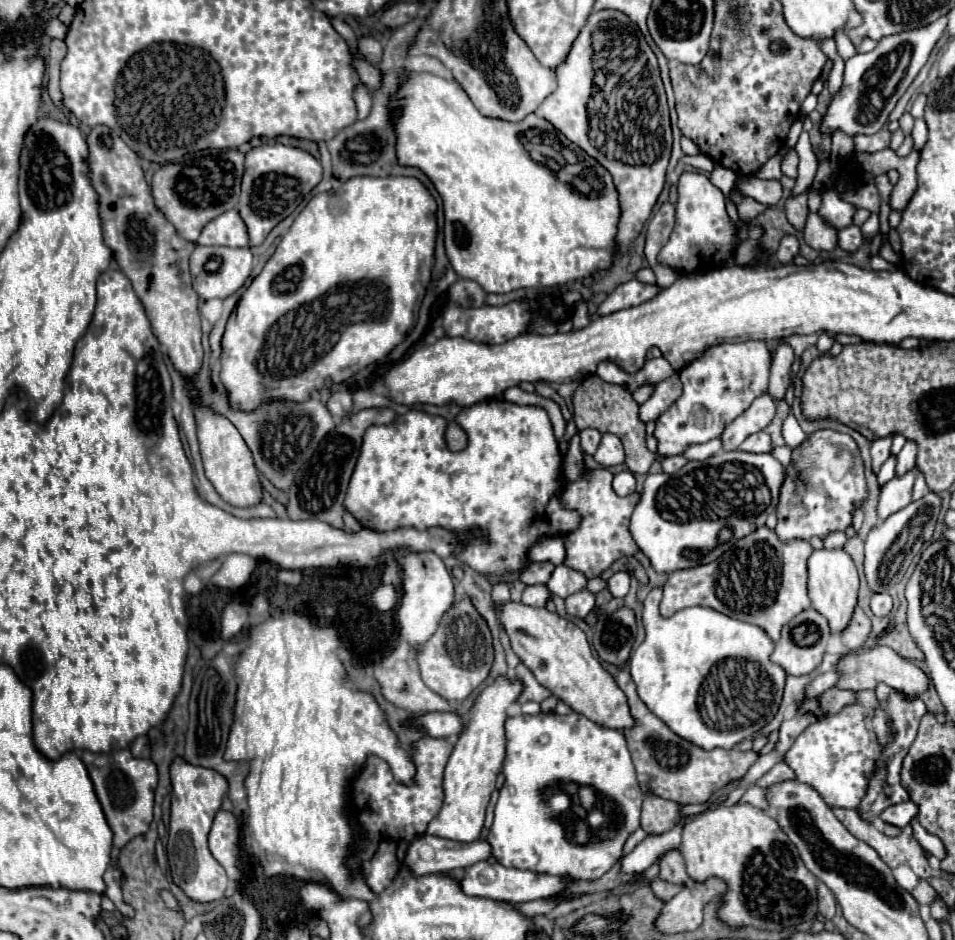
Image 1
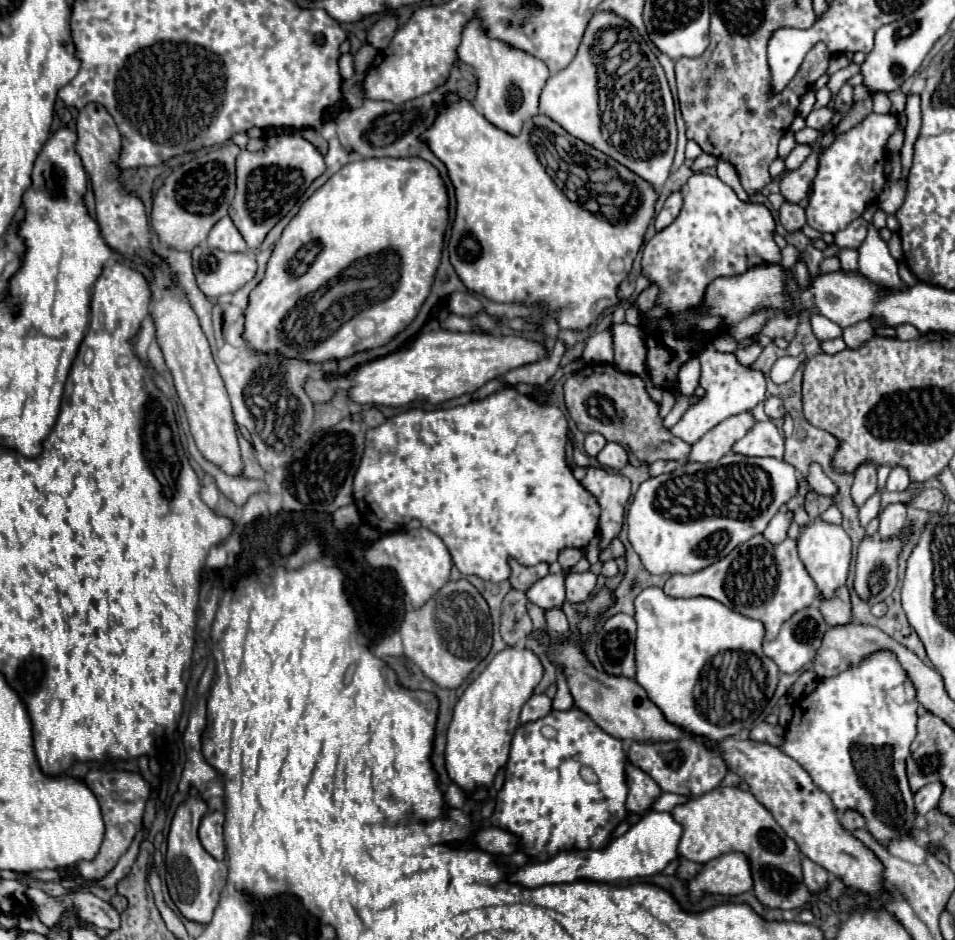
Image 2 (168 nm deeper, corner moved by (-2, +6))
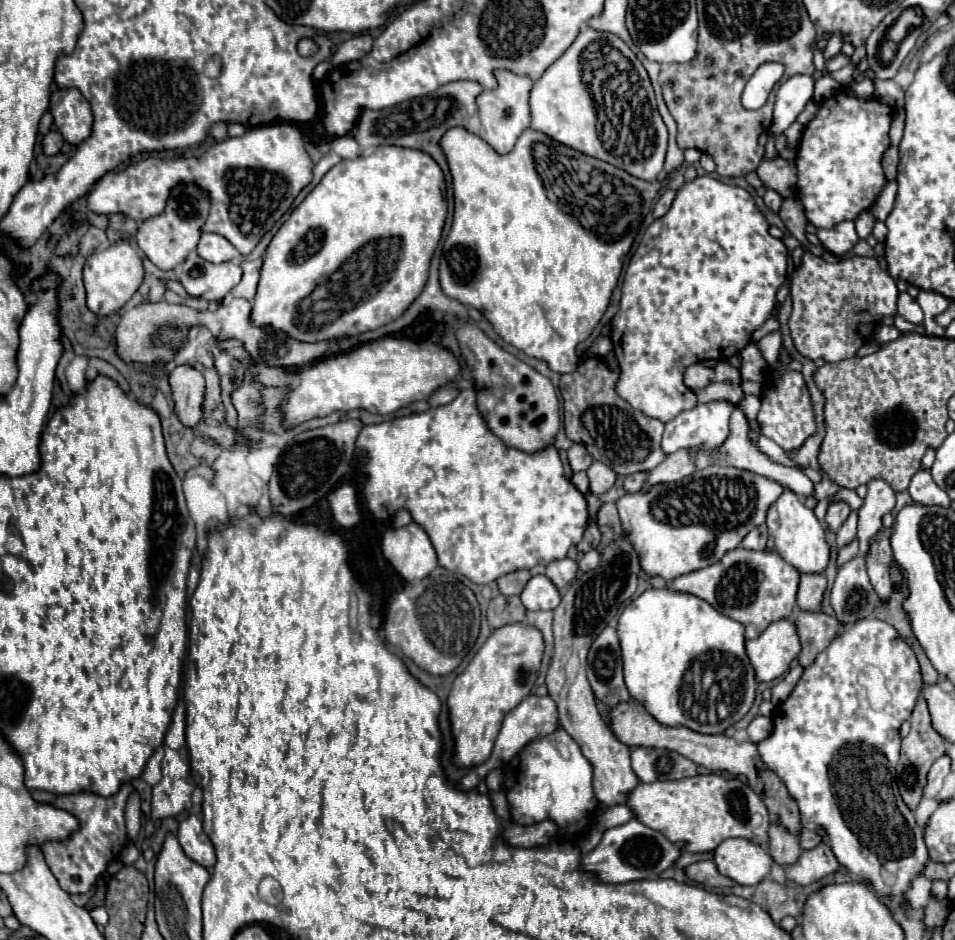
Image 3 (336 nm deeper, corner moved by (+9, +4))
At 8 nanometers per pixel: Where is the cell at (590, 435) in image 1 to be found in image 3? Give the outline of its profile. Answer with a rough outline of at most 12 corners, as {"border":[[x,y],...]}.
{"border":[[573,444],[569,448],[569,464],[573,472],[587,470],[593,456],[585,446]]}

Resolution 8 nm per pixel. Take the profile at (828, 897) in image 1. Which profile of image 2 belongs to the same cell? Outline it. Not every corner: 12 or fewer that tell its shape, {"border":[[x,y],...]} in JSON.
{"border":[[802,856],[804,884],[812,892],[824,892],[828,872]]}

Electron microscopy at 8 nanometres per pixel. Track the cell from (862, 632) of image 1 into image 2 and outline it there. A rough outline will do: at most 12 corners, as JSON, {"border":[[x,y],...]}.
{"border":[[846,586],[832,598],[818,596],[828,626],[852,622]]}

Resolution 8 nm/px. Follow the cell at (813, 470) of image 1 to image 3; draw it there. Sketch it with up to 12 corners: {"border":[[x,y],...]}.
{"border":[[757,526],[743,538],[747,550],[765,550],[767,526]]}

